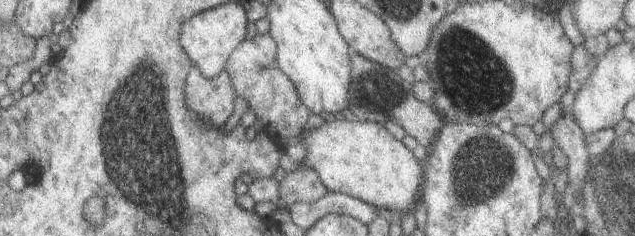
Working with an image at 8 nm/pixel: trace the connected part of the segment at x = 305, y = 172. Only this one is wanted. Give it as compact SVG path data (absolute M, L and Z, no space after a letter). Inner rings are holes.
M299 162L295 170L285 172L278 181L278 203L308 202L321 197L326 191L314 169Z

